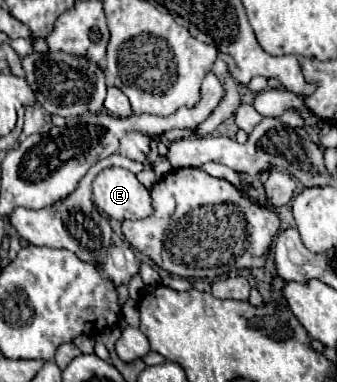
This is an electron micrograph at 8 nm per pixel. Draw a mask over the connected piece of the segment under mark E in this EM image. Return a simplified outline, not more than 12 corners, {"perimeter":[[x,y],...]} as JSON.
{"perimeter":[[124,168],[92,182],[92,200],[110,218],[150,214],[150,194]]}

